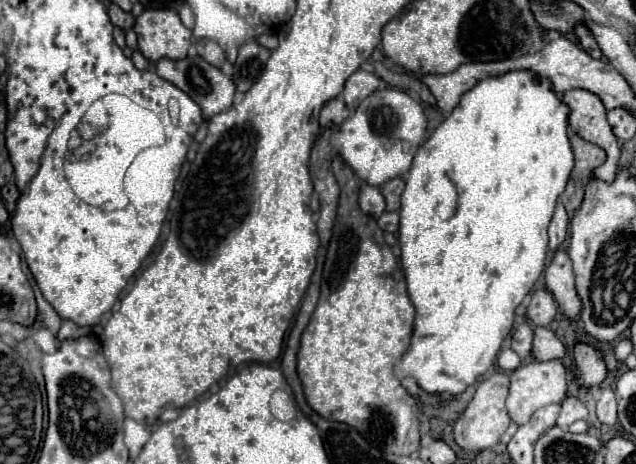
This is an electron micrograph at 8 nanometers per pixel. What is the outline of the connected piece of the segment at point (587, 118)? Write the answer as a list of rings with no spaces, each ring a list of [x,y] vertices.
[[[568,90],[560,100],[570,110],[568,124],[572,126],[572,130],[580,138],[600,146],[606,152],[606,162],[598,170],[594,170],[594,176],[612,182],[620,158],[620,146],[606,120],[606,108],[602,100],[588,90]]]

